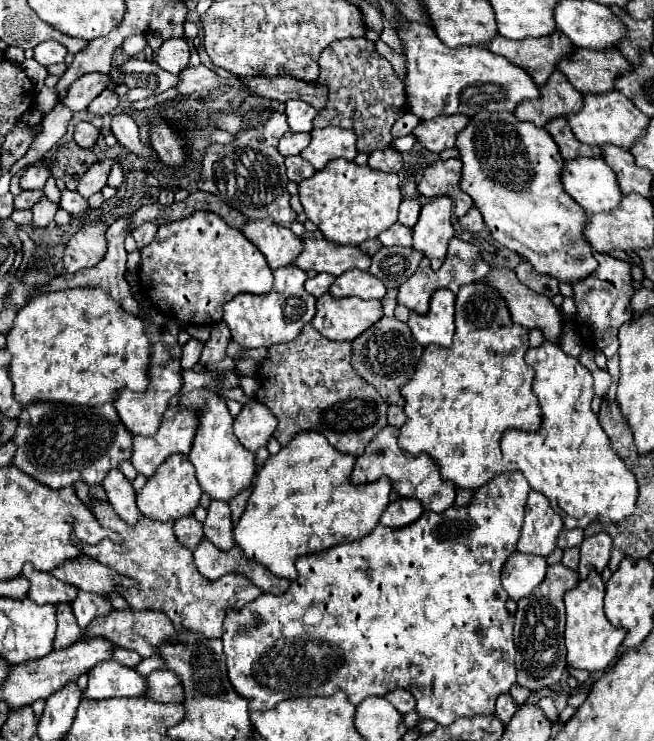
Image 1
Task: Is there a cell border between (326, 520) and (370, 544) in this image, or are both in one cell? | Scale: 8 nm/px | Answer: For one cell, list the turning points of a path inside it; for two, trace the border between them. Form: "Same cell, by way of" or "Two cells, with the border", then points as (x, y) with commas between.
Two cells, with the border (307, 555), (321, 553), (321, 551), (326, 551), (341, 543), (356, 541), (361, 537), (365, 537), (365, 535), (369, 535), (379, 524)

